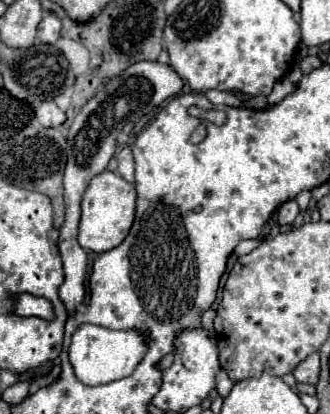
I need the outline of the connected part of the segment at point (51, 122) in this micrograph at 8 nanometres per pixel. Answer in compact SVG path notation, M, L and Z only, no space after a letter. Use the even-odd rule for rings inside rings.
M44 101L38 109L36 109L36 119L44 125L44 127L60 127L66 121L64 111L60 111L56 107L54 101Z

